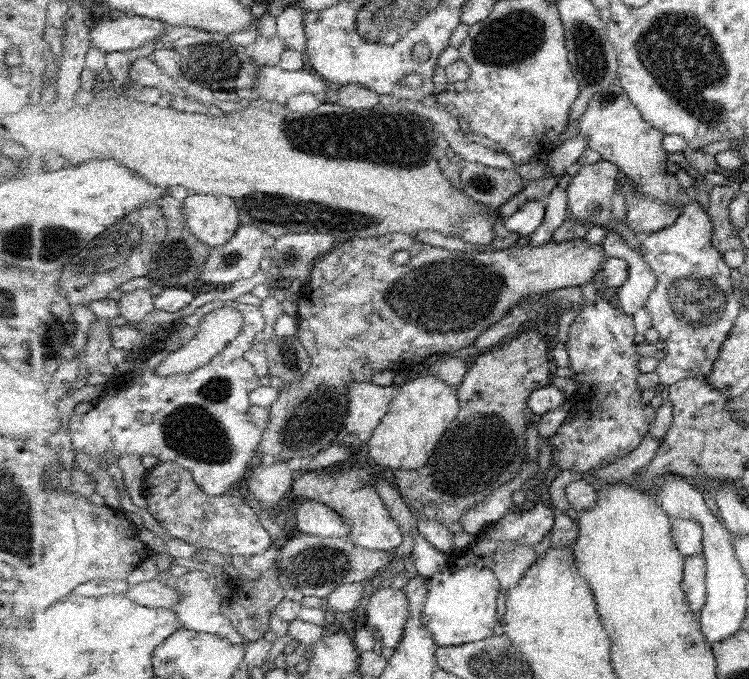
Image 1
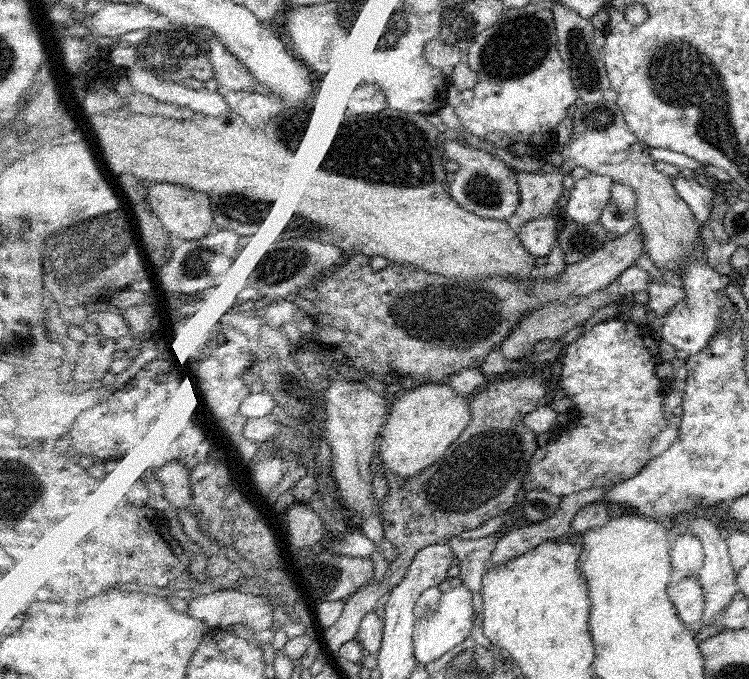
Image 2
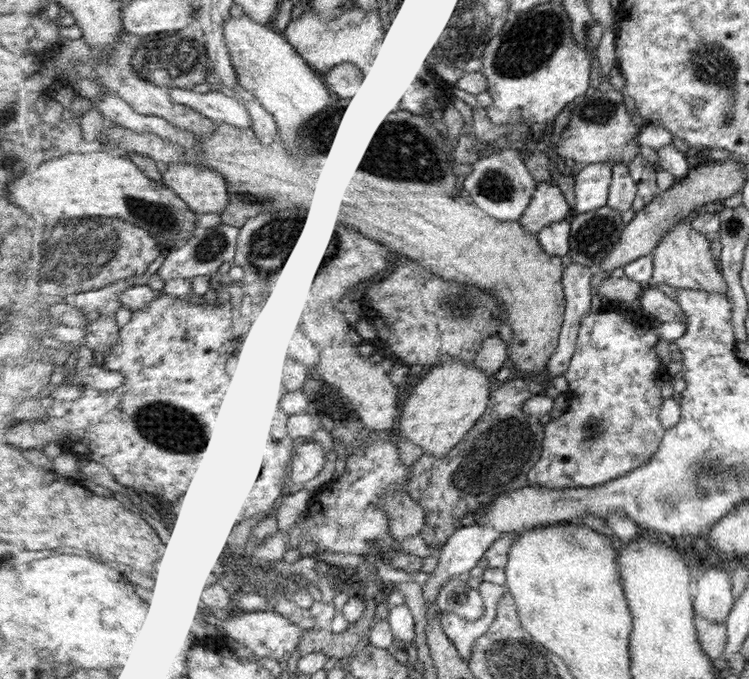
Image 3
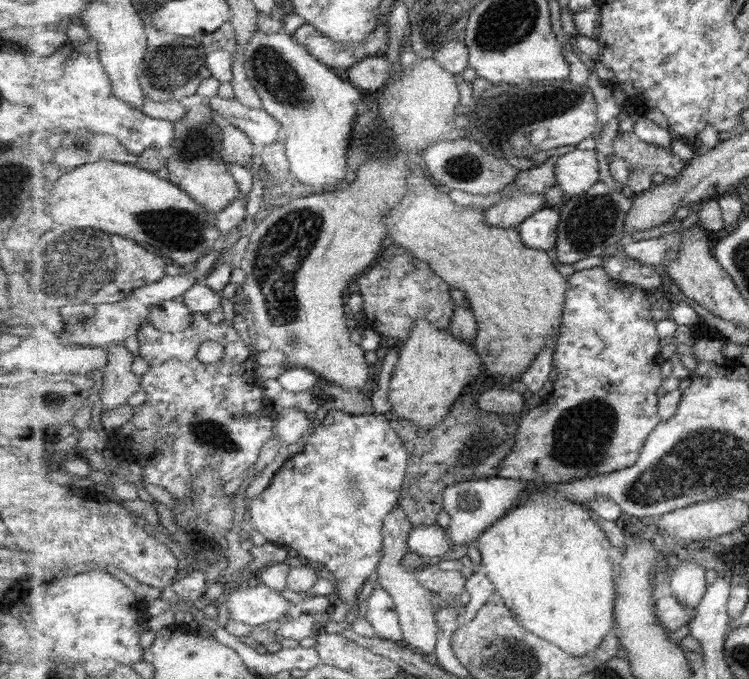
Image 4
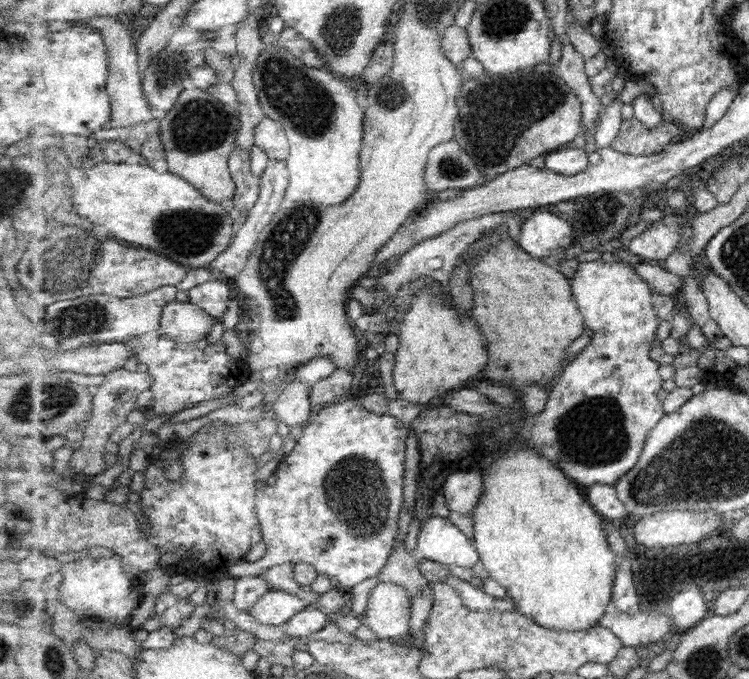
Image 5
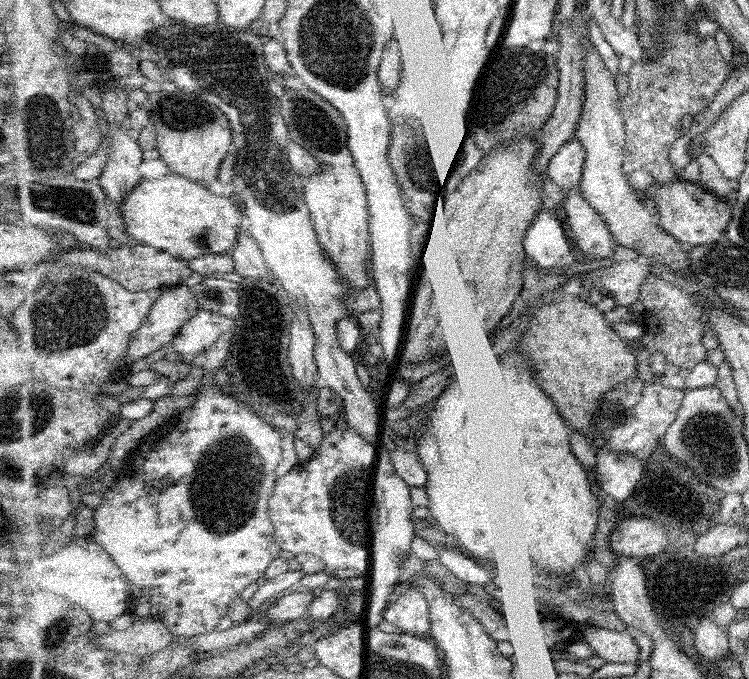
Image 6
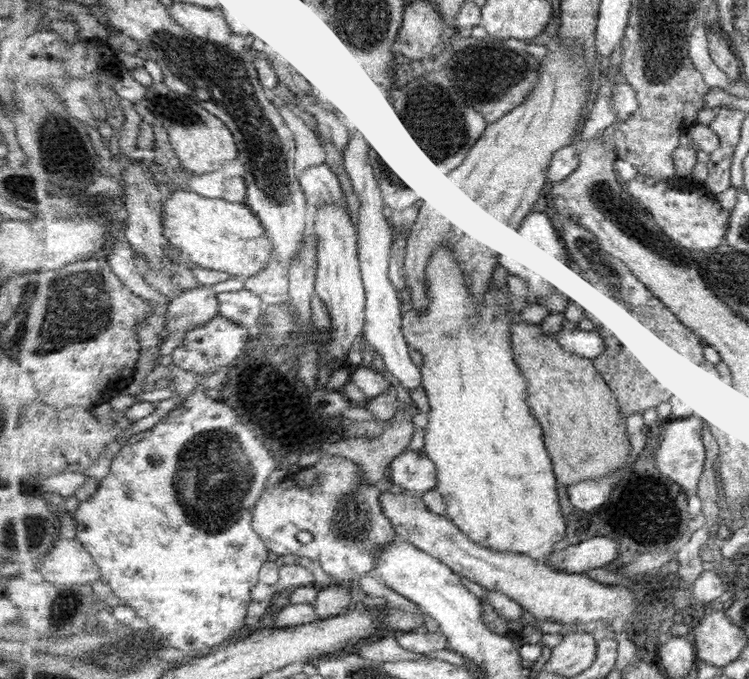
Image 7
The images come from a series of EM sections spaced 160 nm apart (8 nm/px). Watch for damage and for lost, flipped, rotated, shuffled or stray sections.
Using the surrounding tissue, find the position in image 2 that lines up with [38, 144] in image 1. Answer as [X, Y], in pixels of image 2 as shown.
[53, 114]

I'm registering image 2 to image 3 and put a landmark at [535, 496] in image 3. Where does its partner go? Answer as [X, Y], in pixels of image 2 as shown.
[515, 506]

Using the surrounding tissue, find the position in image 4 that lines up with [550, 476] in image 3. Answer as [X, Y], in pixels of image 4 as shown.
[532, 470]

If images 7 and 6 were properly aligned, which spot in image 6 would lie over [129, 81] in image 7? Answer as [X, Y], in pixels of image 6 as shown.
[129, 80]

